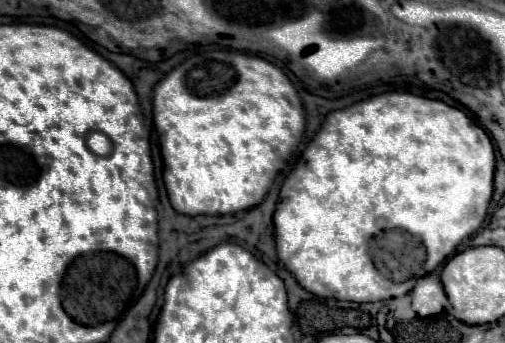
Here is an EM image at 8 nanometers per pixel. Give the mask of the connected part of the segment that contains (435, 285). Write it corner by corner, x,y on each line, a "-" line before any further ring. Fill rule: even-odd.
423,276
411,290
411,300
413,300
413,310
419,316
435,316
445,308
447,296
443,292
441,280
437,276

